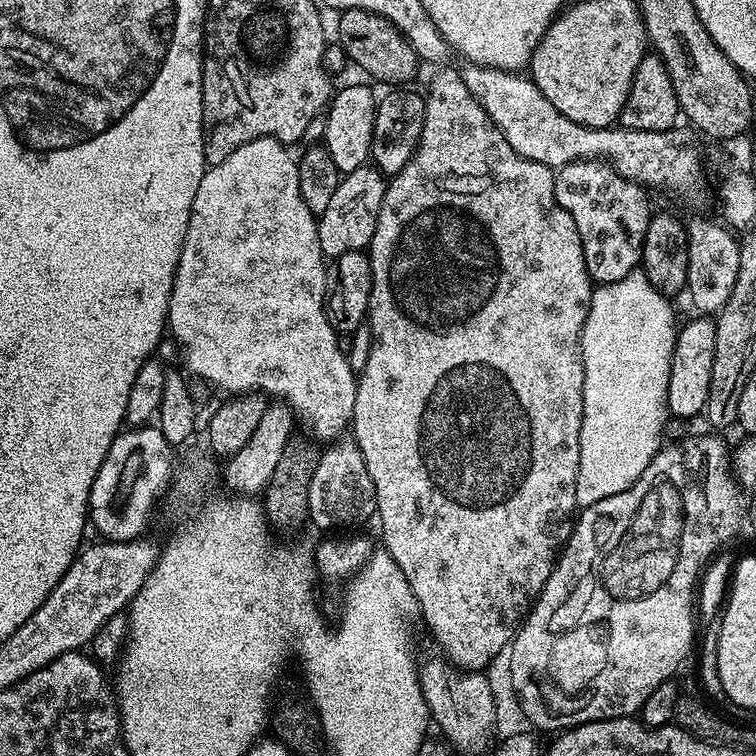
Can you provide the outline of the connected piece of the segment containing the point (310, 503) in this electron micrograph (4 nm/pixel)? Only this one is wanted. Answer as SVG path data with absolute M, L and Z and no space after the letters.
M338 440L317 459L314 474L310 480L310 495L307 499L308 516L312 526L324 532L332 528L358 524L376 513L376 491L365 460L355 441Z

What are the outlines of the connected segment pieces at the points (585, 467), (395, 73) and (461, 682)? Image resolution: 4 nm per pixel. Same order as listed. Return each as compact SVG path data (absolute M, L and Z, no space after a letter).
M642 270L626 274L618 282L599 285L593 291L580 349L584 359L584 405L580 431L580 465L576 479L576 502L581 509L602 498L622 494L646 470L661 451L664 419L669 419L668 383L670 362L676 345L678 323L669 297L660 293Z
M346 8L339 13L340 21L336 28L340 31L338 43L344 48L347 59L356 67L366 70L373 81L385 80L388 86L396 86L416 72L418 57L404 35L389 20L364 8Z
M447 659L428 660L421 663L418 668L420 675L420 689L424 695L424 700L428 704L431 719L441 728L443 739L451 744L453 749L461 748L468 752L471 748L480 748L488 740L488 731L492 728L492 723L496 720L496 700L492 697L492 684L479 671L472 670L465 674L456 664Z

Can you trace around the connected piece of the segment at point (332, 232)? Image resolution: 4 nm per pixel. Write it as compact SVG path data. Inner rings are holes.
M365 166L341 175L338 190L330 197L326 210L318 218L318 242L325 257L335 258L347 252L358 252L367 249L374 238L378 226L378 210L382 206L385 175L375 166Z

